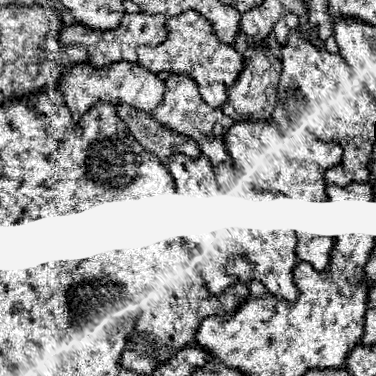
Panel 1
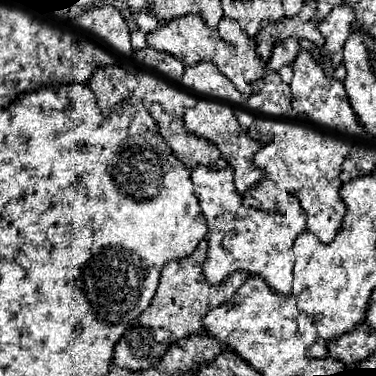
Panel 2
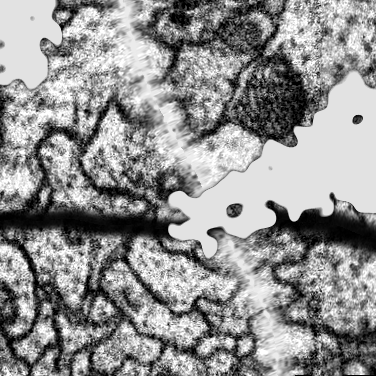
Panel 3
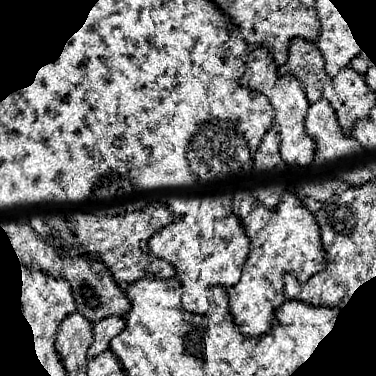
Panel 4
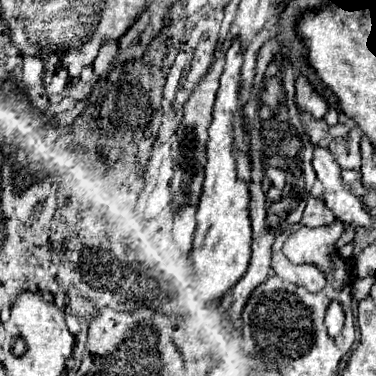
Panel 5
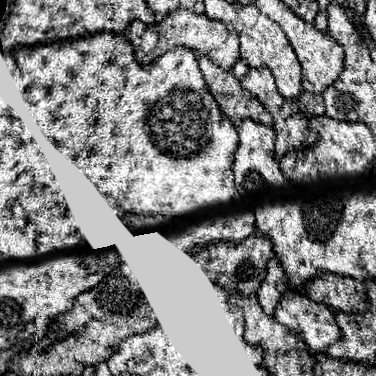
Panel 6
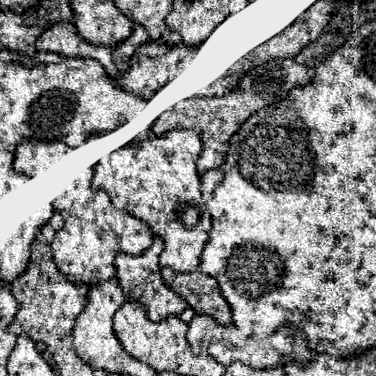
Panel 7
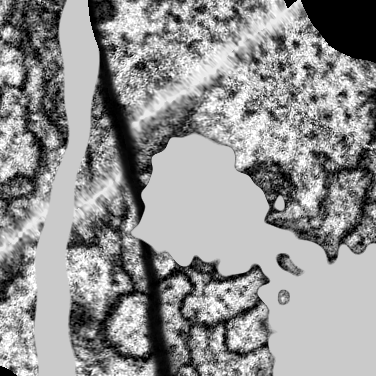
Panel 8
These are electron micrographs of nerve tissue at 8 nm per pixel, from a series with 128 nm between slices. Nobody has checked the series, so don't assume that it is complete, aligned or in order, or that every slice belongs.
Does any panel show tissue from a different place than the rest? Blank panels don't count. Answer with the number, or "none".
5

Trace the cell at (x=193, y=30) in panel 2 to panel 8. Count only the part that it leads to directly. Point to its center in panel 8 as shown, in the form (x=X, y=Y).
(x=224, y=370)

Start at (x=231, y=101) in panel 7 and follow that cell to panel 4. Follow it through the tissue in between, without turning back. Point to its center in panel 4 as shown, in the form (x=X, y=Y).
(x=120, y=243)

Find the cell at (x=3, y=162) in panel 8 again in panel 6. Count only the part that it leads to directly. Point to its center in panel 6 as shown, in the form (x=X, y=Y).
(x=172, y=368)

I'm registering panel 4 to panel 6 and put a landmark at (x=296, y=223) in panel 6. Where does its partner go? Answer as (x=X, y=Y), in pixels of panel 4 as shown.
(x=187, y=327)

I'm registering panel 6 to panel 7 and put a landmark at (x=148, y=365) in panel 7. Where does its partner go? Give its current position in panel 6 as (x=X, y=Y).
(x=276, y=14)

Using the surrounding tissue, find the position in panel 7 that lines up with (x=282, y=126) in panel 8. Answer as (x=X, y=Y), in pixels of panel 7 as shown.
(x=317, y=274)

